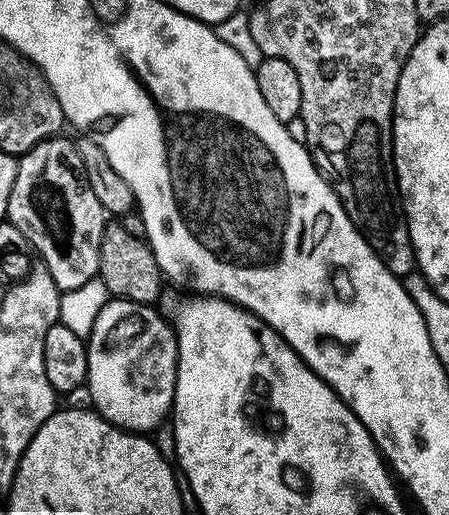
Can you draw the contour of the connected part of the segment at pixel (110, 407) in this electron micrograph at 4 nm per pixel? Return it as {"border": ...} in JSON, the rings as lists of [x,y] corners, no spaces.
{"border":[[[108,299],[93,323],[93,331],[87,341],[87,383],[86,392],[91,392],[90,404],[94,412],[102,415],[112,425],[124,431],[151,431],[173,409],[175,396],[175,371],[179,363],[179,340],[175,338],[172,326],[151,305],[136,301]]]}

